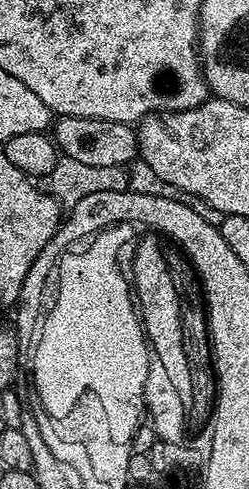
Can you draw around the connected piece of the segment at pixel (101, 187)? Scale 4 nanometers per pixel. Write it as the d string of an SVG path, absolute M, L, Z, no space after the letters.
M60 156L57 167L53 167L51 176L46 178L45 185L51 196L67 207L76 205L78 201L85 199L85 195L93 195L97 191L125 193L130 190L137 195L157 195L165 199L173 199L177 203L185 203L185 207L197 211L197 215L201 215L201 219L205 219L205 223L219 226L221 223L225 223L227 218L226 213L217 211L217 207L205 203L205 199L197 199L197 195L189 195L189 191L181 191L181 187L173 187L173 183L165 183L165 179L157 179L153 167L149 167L141 159L132 161L128 166L89 167L85 163L77 163L77 159Z

